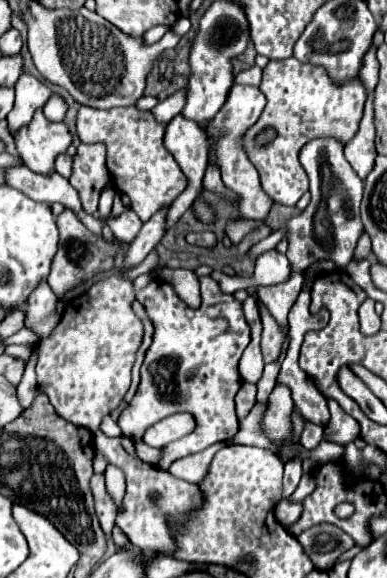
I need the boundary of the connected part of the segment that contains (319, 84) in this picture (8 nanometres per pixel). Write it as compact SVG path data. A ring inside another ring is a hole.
M293 56L287 60L271 60L263 68L261 92L267 98L267 106L261 118L247 130L245 150L259 172L265 194L273 202L295 206L299 198L309 190L309 178L299 164L299 150L317 136L335 138L339 142L343 140L343 144L353 138L363 118L363 104L367 100L367 92L359 76L357 80L353 78L337 84L329 78L325 68L315 64L303 64ZM265 128L273 128L277 136L271 142L259 146L255 138Z

